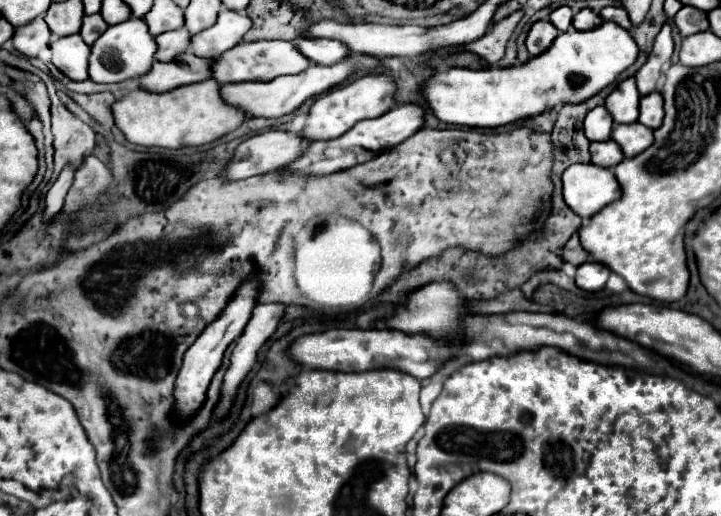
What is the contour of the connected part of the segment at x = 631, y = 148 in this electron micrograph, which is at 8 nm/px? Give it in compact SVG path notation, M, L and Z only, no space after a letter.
M639 122L615 124L611 138L619 144L625 158L633 158L633 156L645 152L653 144L653 130Z

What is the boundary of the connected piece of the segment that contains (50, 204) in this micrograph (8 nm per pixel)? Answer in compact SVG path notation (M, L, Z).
M71 166L63 168L61 174L59 174L59 178L57 178L57 182L47 192L47 196L45 196L45 208L43 208L43 222L45 224L49 224L61 212L65 194L67 194L71 182L73 182L73 172L75 172L75 168L71 168Z

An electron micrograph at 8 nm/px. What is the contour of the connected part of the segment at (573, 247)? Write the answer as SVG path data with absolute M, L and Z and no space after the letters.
M575 232L575 234L571 236L571 240L565 244L563 256L565 256L565 260L567 260L569 264L573 264L573 266L579 266L579 264L583 264L583 262L589 260L589 252L585 252L585 248L581 246L577 232Z

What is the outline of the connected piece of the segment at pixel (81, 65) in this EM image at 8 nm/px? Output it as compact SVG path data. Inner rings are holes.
M65 36L65 38L57 38L51 42L51 52L53 58L51 62L71 80L87 80L87 60L89 60L89 52L91 48L87 44L83 44L81 36Z

